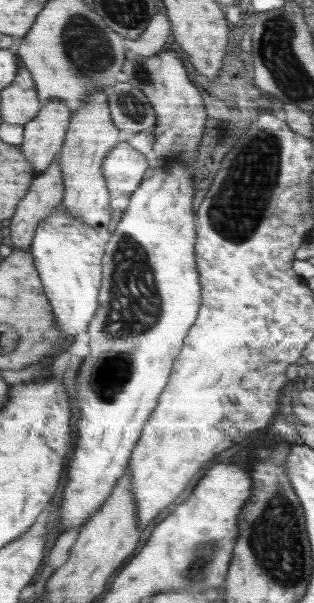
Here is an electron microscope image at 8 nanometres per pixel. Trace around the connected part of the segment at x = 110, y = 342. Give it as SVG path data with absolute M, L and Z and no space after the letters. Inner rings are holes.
M181 162L167 163L167 166L163 167L154 166L154 174L145 178L137 191L133 192L129 200L129 207L122 214L117 224L117 230L113 232L113 235L109 235L110 240L106 243L101 263L102 281L99 289L98 308L89 326L87 326L89 350L91 351L84 358L75 382L75 390L78 392L77 408L79 408L79 416L81 417L77 420L77 450L73 450L73 462L69 462L69 474L67 474L67 482L65 482L65 489L63 490L63 499L59 504L59 522L55 526L57 534L63 534L63 532L77 528L77 526L83 526L101 508L101 504L109 498L109 494L115 488L117 481L127 472L131 455L141 436L143 425L149 420L149 416L157 406L160 394L169 380L173 360L179 354L179 348L183 346L183 338L187 336L187 330L191 328L191 324L197 318L197 310L199 310L199 304L201 304L201 284L195 260L194 245L197 224L196 213L192 210L194 189L192 178L188 178L187 170L189 169L191 168L183 167Z

